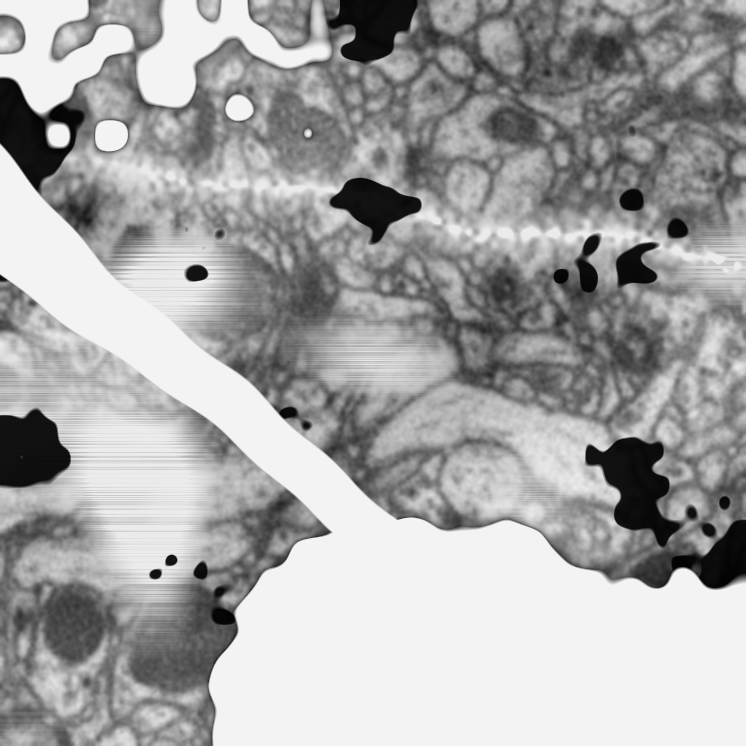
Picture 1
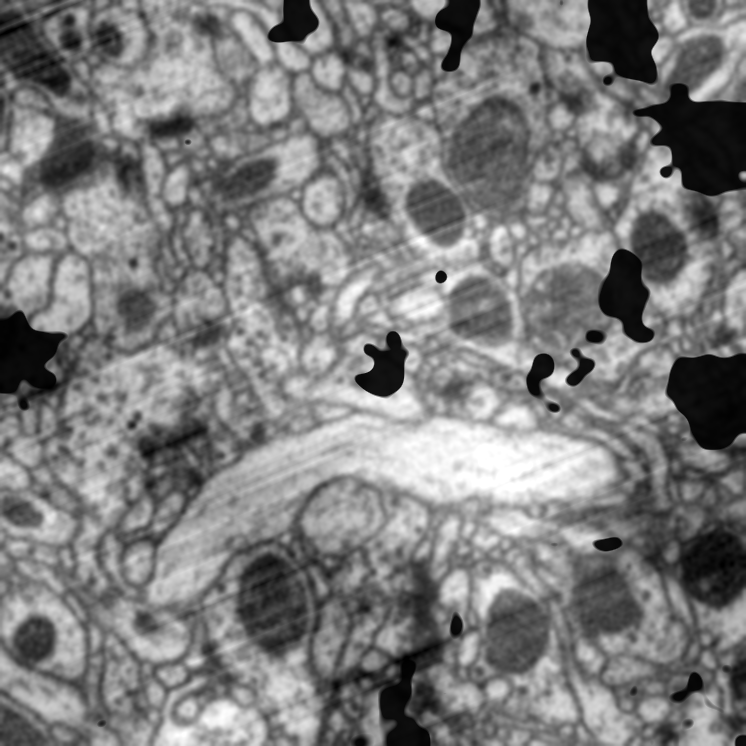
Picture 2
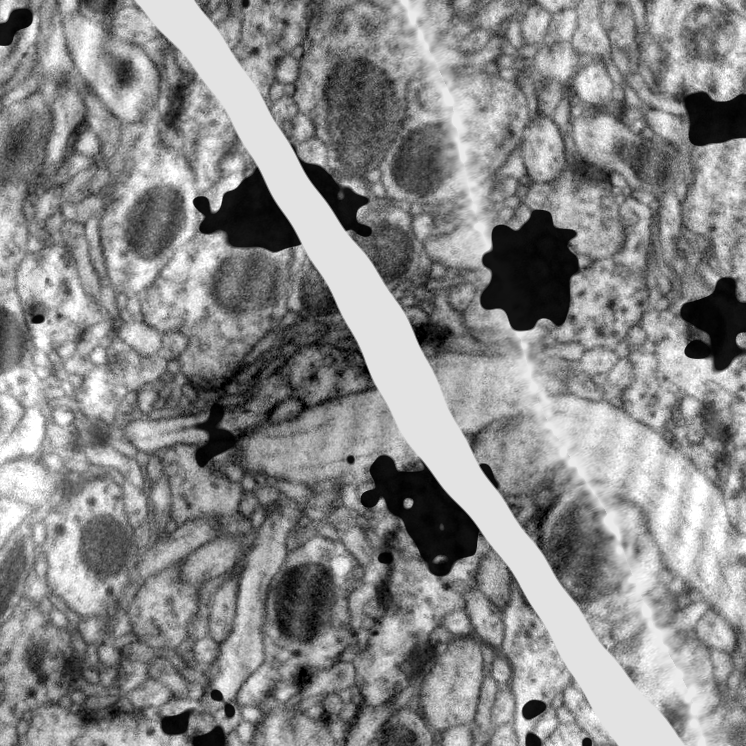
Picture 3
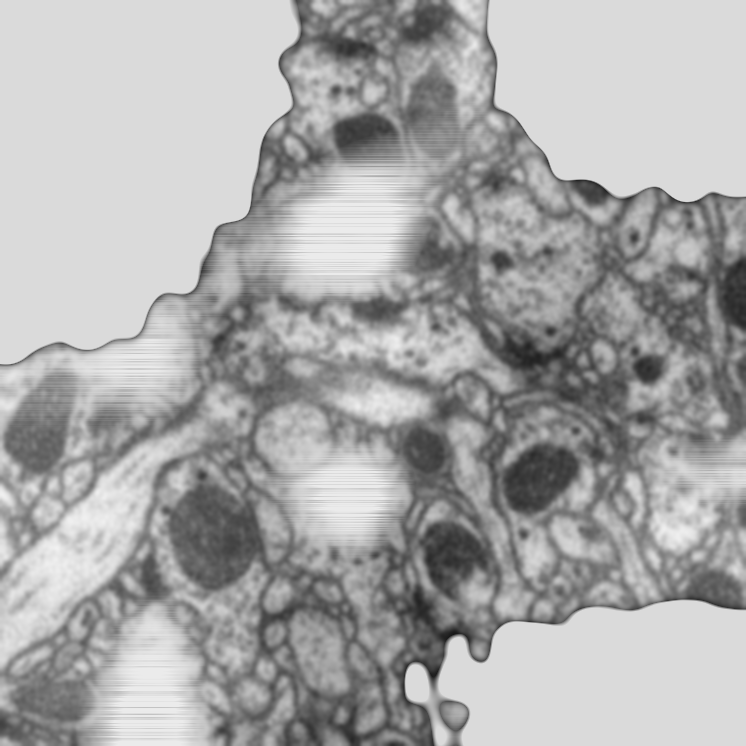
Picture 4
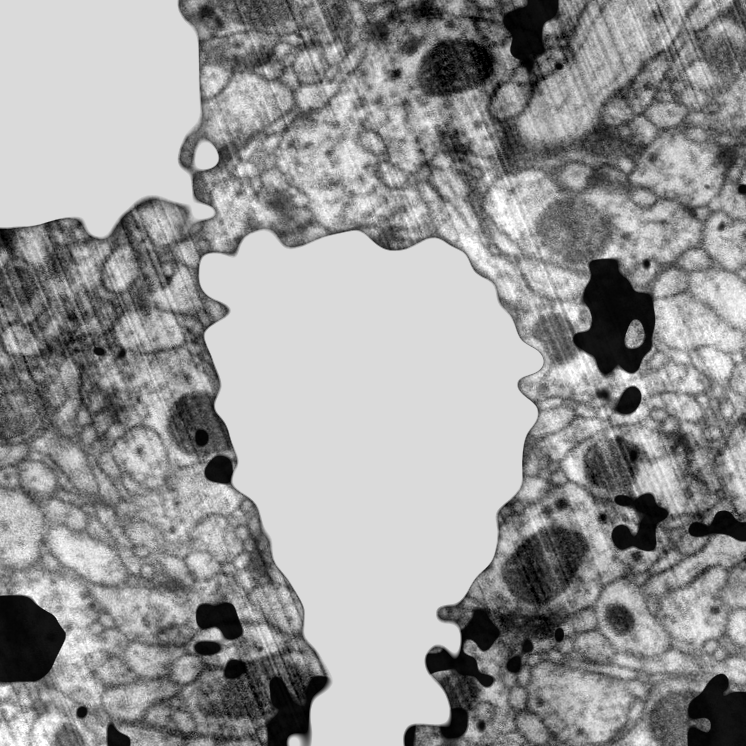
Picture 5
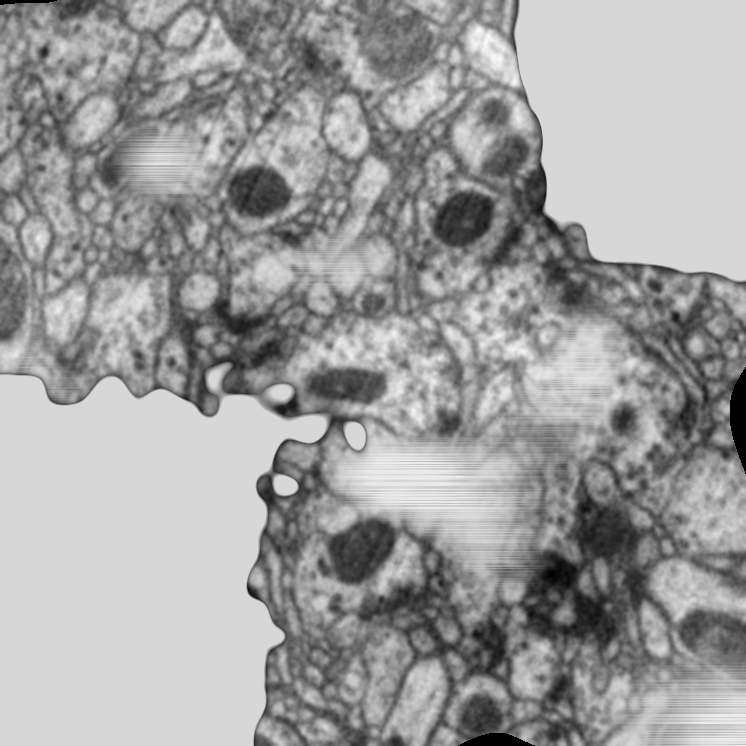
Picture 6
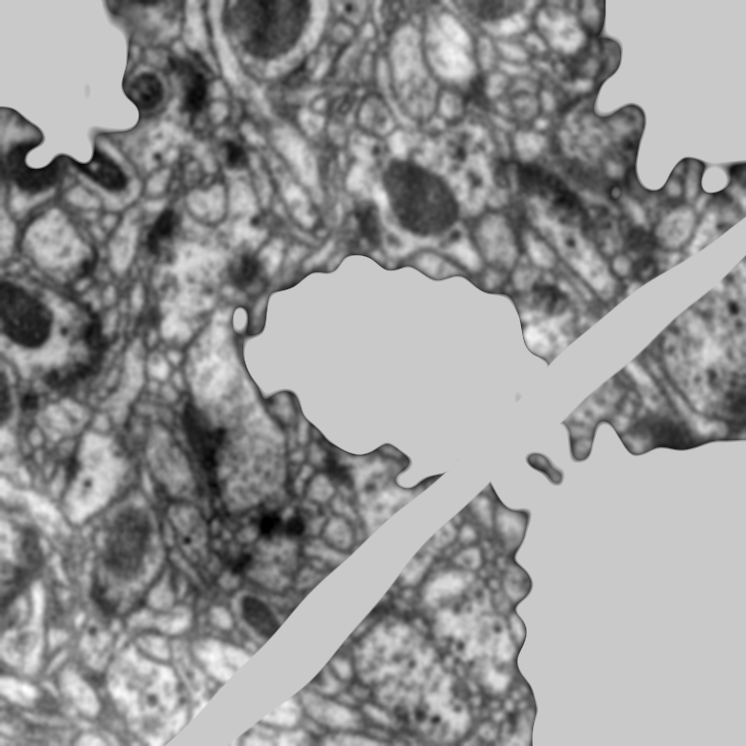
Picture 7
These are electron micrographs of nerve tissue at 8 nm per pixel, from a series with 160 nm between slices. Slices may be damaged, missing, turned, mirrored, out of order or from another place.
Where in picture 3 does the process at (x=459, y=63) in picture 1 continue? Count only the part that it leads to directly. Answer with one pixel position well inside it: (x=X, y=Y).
(x=535, y=22)

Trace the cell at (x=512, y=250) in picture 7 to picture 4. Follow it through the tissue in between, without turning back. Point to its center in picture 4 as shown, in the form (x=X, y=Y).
(x=274, y=532)

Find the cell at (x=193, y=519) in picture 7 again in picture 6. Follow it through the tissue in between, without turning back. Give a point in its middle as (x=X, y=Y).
(x=49, y=166)

